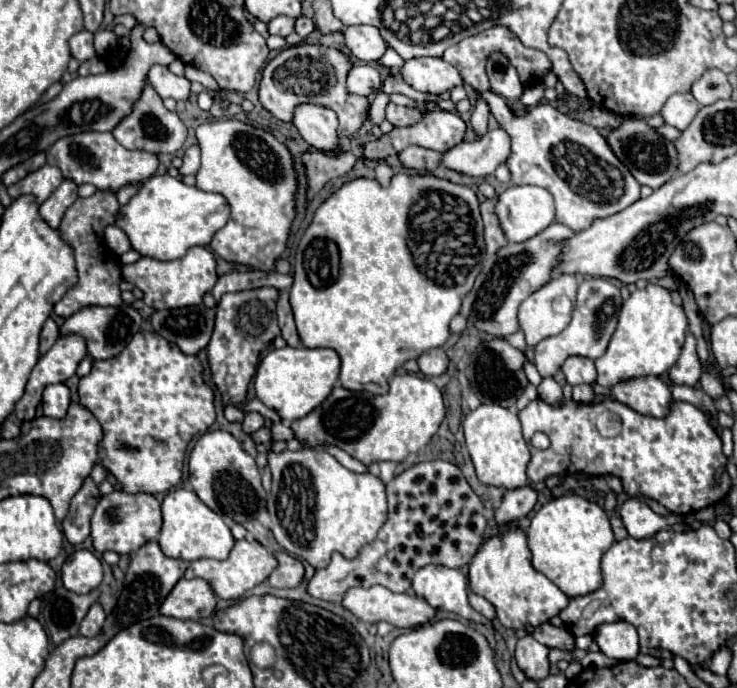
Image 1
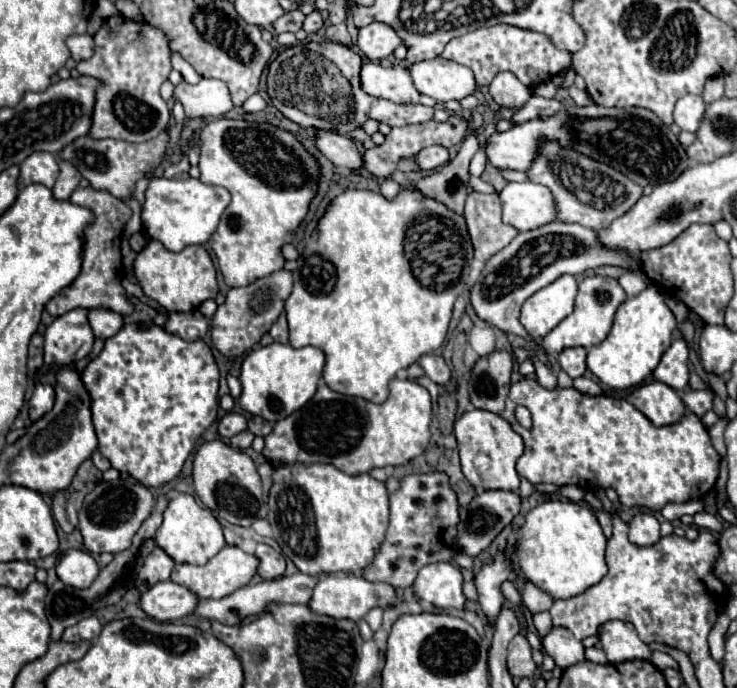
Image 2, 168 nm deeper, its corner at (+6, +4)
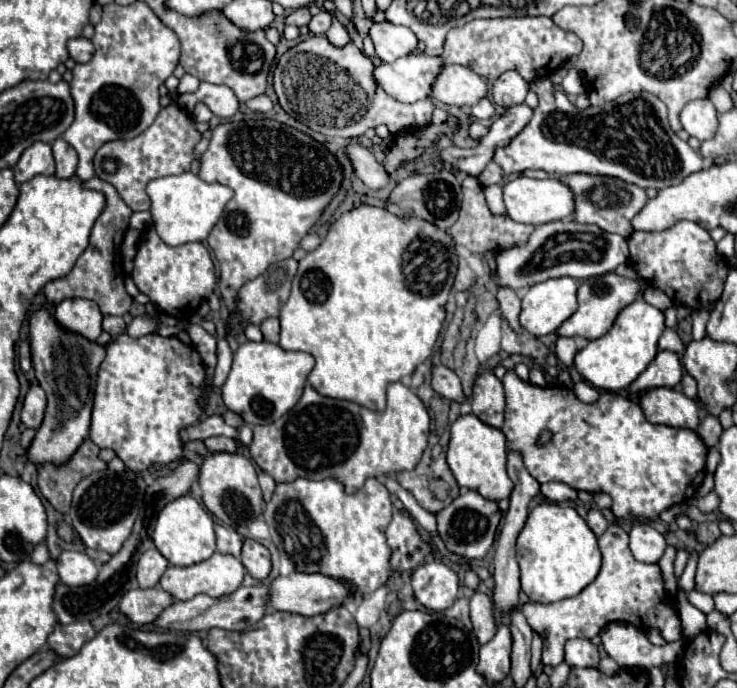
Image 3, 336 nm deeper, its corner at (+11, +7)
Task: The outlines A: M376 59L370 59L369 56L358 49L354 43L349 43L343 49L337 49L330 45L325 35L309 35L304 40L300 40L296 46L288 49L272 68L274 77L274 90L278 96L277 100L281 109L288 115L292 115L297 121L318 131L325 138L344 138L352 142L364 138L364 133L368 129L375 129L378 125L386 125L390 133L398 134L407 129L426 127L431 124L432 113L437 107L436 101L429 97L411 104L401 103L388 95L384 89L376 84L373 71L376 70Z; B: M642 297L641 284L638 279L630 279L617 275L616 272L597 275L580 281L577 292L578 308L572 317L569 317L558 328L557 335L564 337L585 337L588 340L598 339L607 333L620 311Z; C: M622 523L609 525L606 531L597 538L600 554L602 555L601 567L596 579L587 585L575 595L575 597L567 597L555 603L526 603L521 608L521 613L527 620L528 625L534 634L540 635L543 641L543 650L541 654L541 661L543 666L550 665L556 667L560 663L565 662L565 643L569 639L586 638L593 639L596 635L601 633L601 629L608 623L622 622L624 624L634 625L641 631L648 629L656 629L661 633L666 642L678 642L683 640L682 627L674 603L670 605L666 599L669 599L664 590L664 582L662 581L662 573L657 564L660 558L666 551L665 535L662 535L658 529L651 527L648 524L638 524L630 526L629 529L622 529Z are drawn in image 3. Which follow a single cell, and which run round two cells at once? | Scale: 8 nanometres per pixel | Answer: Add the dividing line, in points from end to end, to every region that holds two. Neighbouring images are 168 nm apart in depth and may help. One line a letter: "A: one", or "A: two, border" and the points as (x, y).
A: one
B: one
C: two, border (628, 529), (628, 547), (630, 552), (642, 562), (656, 564)

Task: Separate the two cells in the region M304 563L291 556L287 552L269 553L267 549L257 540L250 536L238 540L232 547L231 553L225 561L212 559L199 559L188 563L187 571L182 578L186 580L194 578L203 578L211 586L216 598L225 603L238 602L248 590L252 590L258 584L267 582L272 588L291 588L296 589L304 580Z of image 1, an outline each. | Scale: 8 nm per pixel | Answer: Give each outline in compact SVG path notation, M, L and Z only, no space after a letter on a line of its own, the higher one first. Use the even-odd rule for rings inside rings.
M246 536L246 538L235 542L231 553L225 561L212 559L194 560L194 562L188 563L187 571L185 571L185 575L182 578L186 580L192 579L192 577L203 578L204 581L207 581L208 586L211 586L213 594L219 601L229 600L225 603L231 603L240 601L248 590L252 590L258 584L267 581L267 578L275 568L276 559L274 554L269 553L257 540Z
M275 552L274 557L276 568L267 578L267 585L280 589L299 587L304 580L304 563L287 552Z

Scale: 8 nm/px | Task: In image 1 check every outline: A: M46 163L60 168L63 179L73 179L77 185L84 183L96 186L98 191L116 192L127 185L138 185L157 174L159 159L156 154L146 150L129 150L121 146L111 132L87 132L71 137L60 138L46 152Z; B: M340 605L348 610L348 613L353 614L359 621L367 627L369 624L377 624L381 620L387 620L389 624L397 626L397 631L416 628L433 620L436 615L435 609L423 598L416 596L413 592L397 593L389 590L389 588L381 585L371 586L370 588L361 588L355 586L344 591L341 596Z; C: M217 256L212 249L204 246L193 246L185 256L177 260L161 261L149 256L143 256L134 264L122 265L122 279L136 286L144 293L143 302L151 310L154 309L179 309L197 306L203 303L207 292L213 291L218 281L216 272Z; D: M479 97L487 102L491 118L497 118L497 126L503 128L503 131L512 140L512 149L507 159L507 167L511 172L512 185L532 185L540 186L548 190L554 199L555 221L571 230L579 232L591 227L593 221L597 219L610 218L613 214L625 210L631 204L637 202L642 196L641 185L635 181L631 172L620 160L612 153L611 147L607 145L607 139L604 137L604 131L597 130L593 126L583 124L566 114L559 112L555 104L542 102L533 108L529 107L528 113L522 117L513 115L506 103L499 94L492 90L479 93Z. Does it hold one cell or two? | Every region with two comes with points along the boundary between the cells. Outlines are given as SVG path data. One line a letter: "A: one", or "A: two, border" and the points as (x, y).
A: one
B: one
C: one
D: one

